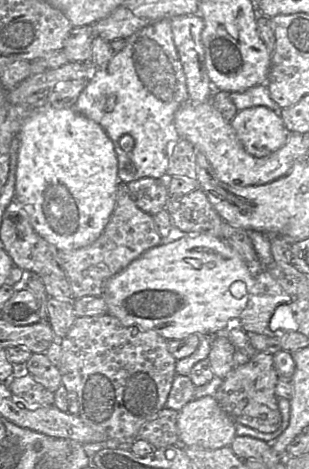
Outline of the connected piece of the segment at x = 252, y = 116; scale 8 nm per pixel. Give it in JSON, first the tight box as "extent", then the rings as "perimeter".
{"extent":[230,106,291,158],"perimeter":[[[265,106],[239,110],[230,124],[243,148],[257,158],[279,150],[291,134],[279,113]]]}

